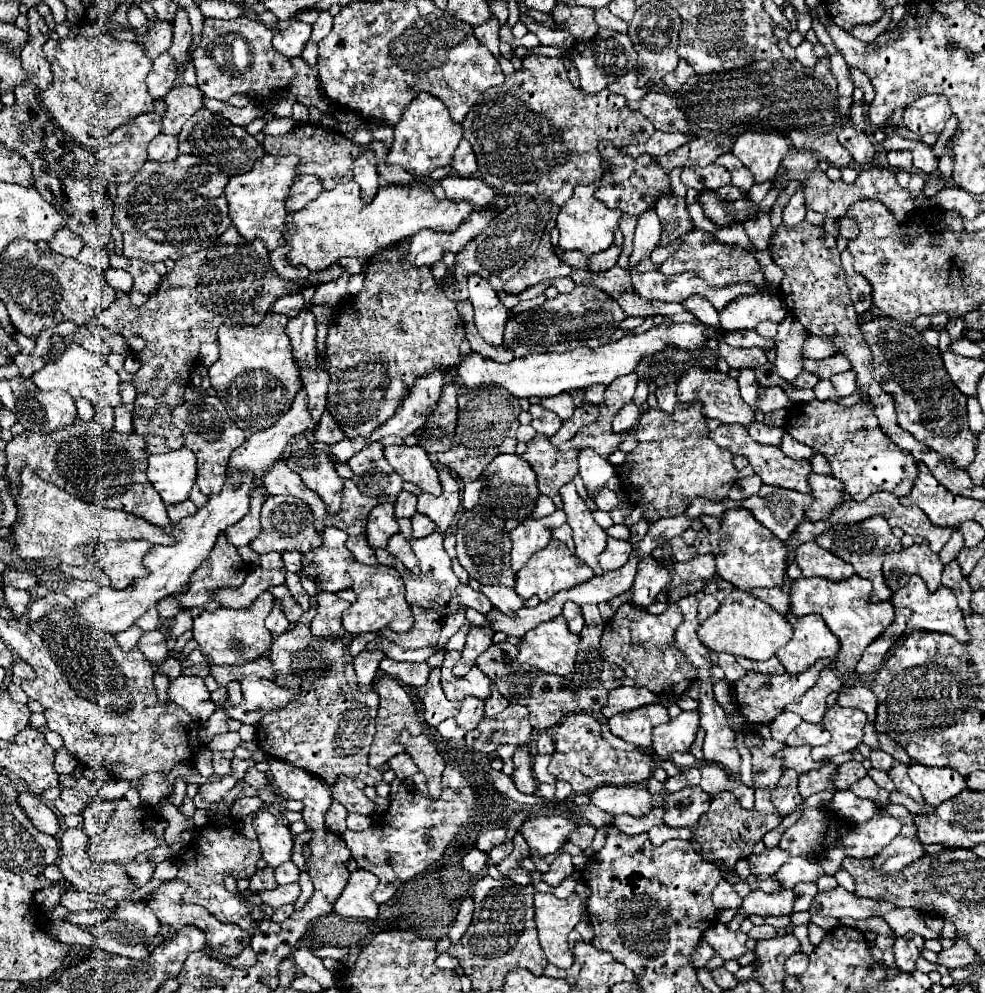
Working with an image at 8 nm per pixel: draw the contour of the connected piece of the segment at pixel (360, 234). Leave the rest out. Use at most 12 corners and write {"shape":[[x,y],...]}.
{"shape":[[347,181],[285,228],[289,261],[323,271],[421,229],[451,233],[483,207],[419,185],[365,205]]}

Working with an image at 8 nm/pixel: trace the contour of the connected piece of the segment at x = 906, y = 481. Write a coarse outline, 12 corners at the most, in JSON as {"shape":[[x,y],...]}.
{"shape":[[869,401],[797,403],[785,431],[817,449],[853,501],[909,495],[911,453]]}

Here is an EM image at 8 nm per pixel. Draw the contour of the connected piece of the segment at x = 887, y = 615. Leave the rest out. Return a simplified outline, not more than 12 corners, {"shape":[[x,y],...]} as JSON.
{"shape":[[797,579],[791,613],[823,615],[837,635],[839,673],[895,619],[871,605],[871,583]]}

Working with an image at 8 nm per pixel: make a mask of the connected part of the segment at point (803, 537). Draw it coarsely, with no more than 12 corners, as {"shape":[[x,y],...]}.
{"shape":[[803,521],[791,537],[813,541],[827,527],[821,521]]}

